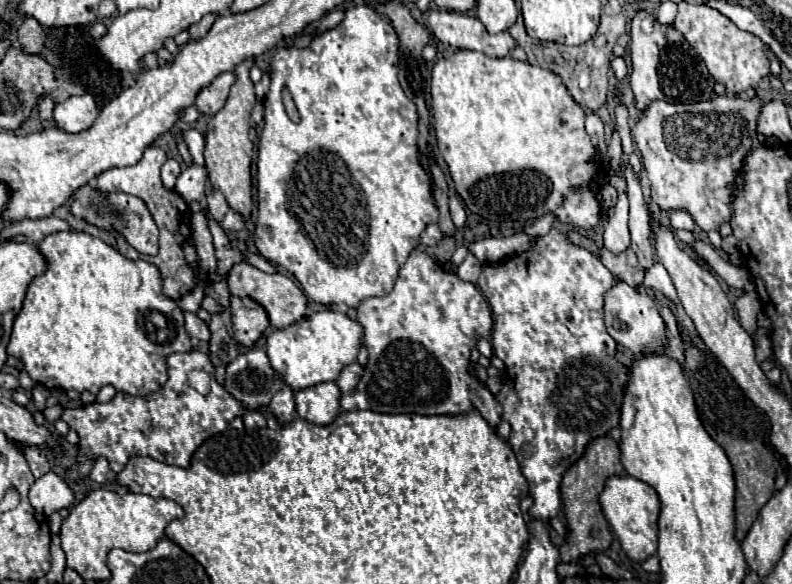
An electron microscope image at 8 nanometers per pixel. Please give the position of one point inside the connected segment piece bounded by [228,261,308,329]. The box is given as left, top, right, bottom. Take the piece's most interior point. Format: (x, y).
(285, 303)

